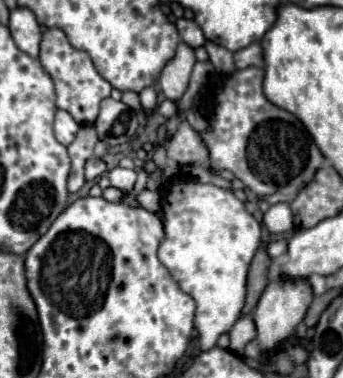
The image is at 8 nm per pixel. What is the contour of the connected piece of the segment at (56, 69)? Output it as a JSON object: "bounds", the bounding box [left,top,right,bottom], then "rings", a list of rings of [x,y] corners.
{"bounds":[42,29,112,125],"rings":[[[46,29],[42,33],[42,65],[50,73],[56,87],[56,107],[68,111],[78,125],[94,123],[100,113],[100,101],[110,97],[112,85],[94,69],[90,55],[74,49],[62,29]]]}

